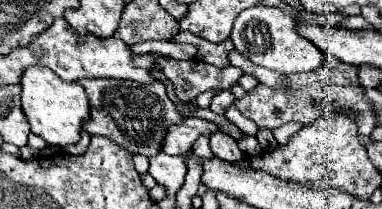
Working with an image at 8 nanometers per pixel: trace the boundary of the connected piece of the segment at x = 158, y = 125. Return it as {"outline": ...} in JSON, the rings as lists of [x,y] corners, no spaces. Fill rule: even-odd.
{"outline":[[[82,79],[80,85],[86,89],[90,99],[90,121],[84,129],[90,135],[100,135],[112,139],[130,155],[144,155],[148,159],[156,157],[162,151],[162,139],[166,137],[168,127],[182,123],[174,103],[168,99],[162,83],[134,83],[118,79]]]}

